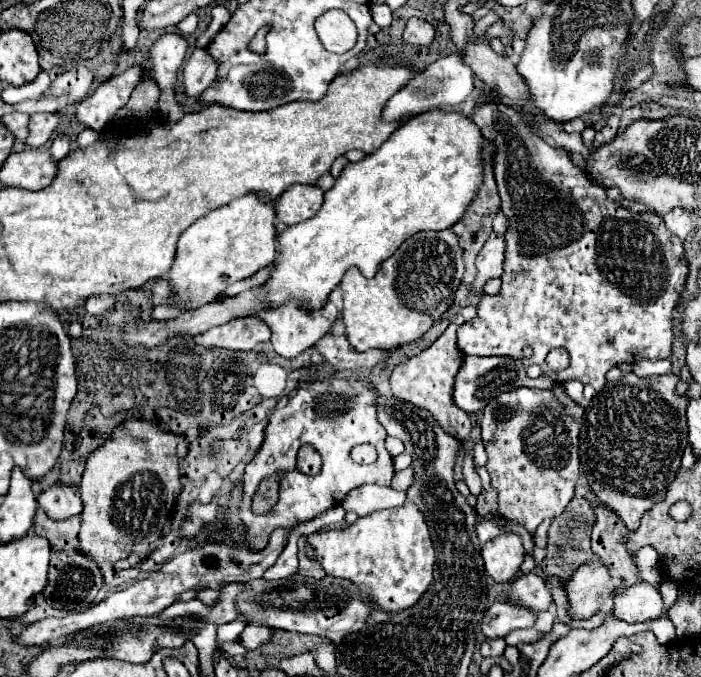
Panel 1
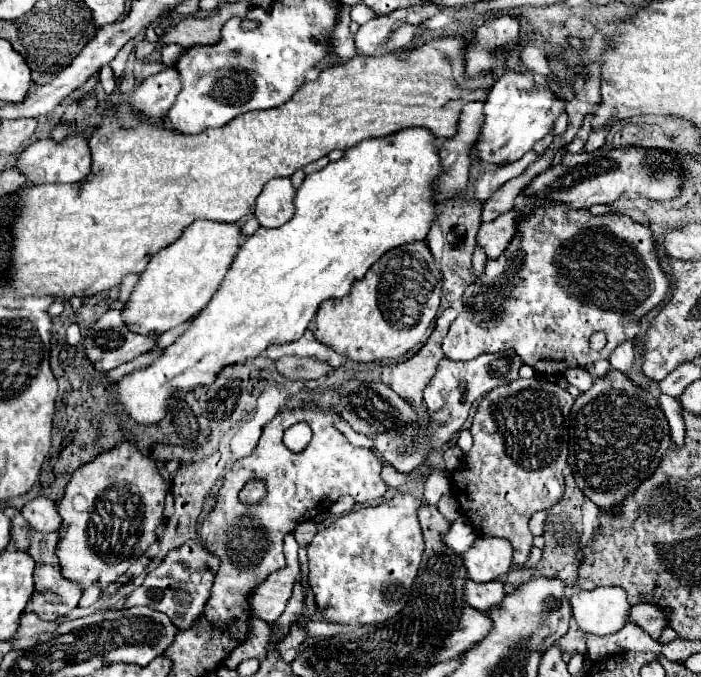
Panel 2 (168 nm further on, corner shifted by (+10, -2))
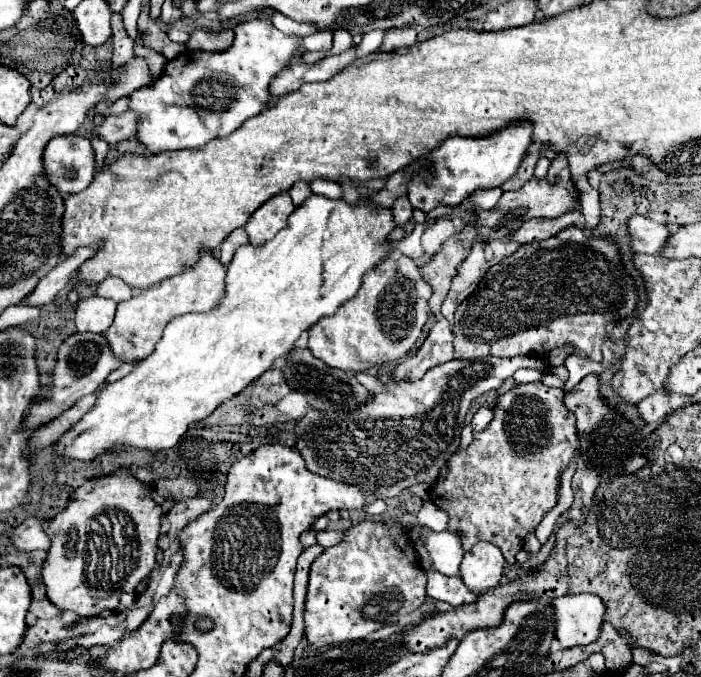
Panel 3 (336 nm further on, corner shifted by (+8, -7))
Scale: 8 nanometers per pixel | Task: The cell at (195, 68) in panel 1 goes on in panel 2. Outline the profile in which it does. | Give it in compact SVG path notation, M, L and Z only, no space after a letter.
M174 67L144 79L130 93L130 109L134 115L144 117L164 117L164 113L172 107L176 95L180 93L180 77Z

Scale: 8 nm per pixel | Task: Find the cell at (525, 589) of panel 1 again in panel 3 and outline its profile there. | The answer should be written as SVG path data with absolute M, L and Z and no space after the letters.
M436 570L428 572L428 596L440 602L448 602L452 606L464 606L474 600L478 600L476 594L472 594L460 576L444 576Z

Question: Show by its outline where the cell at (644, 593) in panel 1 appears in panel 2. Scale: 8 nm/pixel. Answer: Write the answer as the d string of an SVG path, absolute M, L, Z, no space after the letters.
M620 587L574 591L570 595L570 607L578 631L592 635L610 635L620 631L630 611L626 591Z

